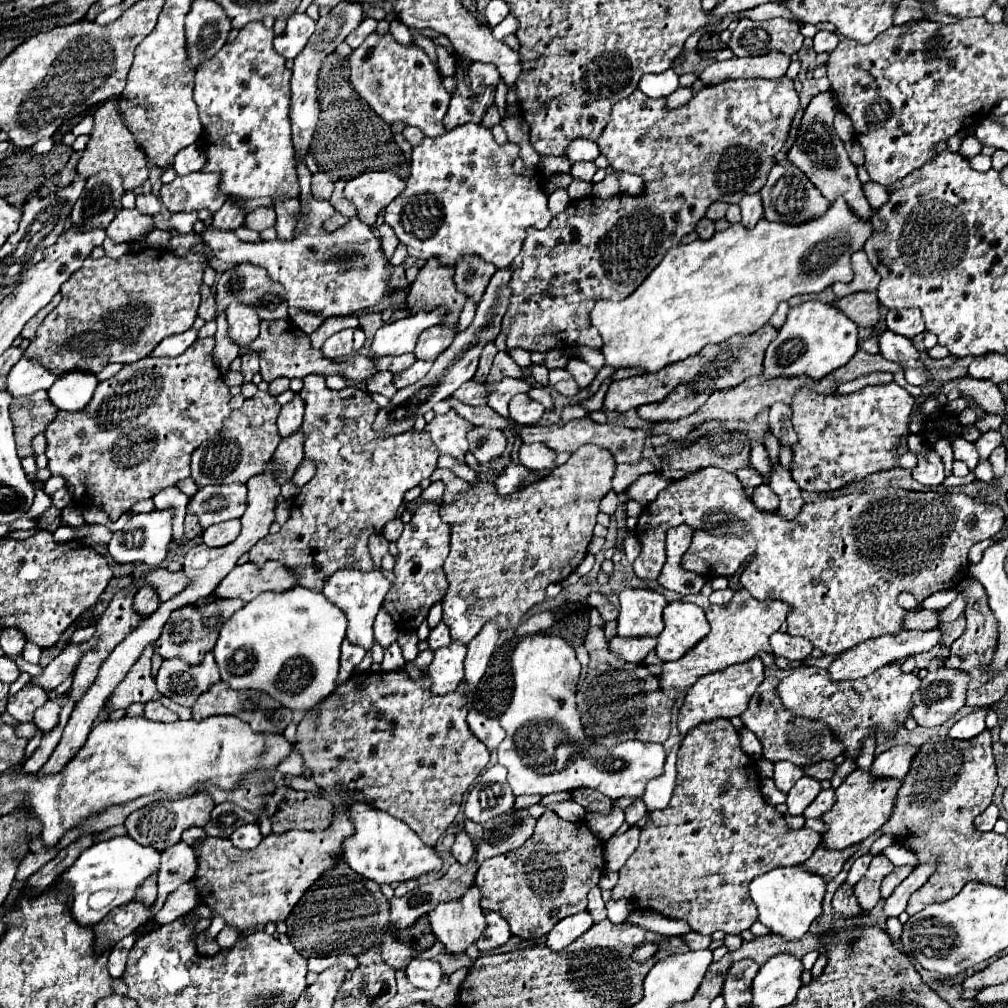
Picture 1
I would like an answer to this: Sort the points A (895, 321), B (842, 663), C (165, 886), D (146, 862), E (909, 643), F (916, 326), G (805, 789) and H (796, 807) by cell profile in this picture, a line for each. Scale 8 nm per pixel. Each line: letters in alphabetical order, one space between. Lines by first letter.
A F
B E
C
D
G H

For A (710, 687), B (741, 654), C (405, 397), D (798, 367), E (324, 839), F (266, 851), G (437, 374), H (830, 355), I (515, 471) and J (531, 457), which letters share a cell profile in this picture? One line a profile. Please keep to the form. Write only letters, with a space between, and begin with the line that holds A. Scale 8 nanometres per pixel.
A
B
C G
D H
E F
I
J

